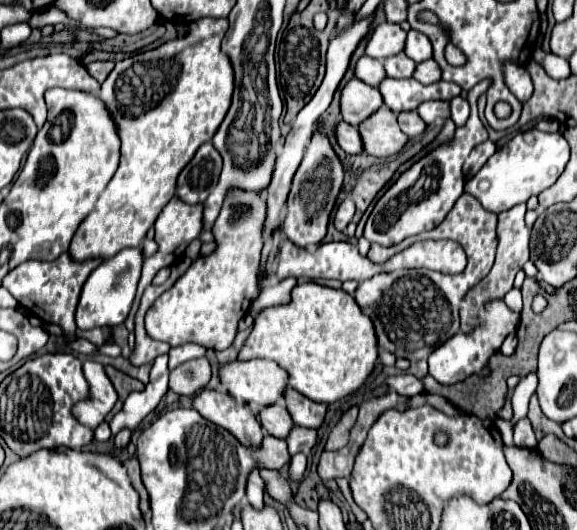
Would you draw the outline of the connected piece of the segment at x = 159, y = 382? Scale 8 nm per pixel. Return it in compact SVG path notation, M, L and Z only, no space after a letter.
M160 355L154 359L146 389L140 393L136 391L128 395L128 399L124 401L124 407L112 417L110 421L112 433L116 435L120 427L134 429L136 425L140 425L140 421L158 407L166 391L168 391L168 355Z

